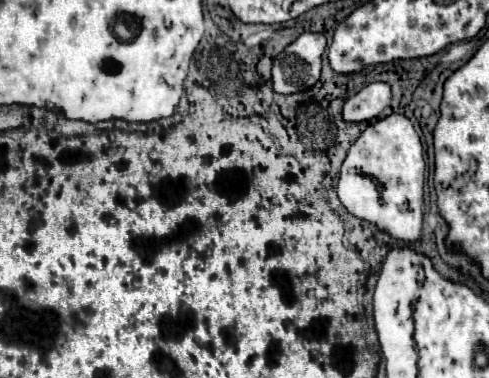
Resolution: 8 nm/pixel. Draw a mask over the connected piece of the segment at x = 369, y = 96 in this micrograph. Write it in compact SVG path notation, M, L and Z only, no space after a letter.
M373 82L351 96L343 106L347 122L363 122L379 116L391 102L391 88L385 82Z

